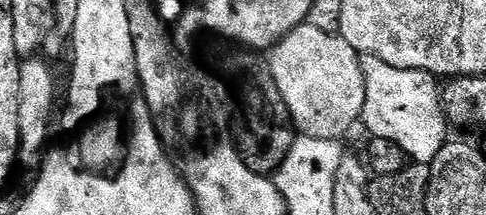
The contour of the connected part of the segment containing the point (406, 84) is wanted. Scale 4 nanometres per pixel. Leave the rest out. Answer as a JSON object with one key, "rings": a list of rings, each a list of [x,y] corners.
{"rings":[[[363,54],[361,60],[366,85],[361,125],[366,125],[373,137],[400,144],[411,163],[428,164],[436,160],[436,152],[440,152],[440,148],[448,141],[448,121],[442,108],[439,79],[423,70],[396,68],[392,64],[384,64],[384,60],[376,56]]]}

